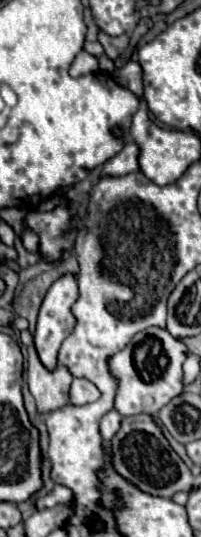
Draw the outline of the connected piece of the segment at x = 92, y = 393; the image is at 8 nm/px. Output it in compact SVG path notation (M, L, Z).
M74 377L72 379L72 385L70 385L70 403L72 405L86 405L86 403L92 403L100 397L100 391L88 381L88 379L78 379Z

